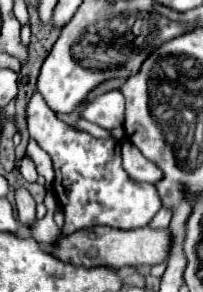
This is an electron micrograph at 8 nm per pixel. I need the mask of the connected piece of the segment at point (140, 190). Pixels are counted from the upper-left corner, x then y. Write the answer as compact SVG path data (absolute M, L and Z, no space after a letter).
M37 91L27 103L27 127L29 135L53 161L53 193L65 209L65 225L61 229L65 237L91 225L137 229L147 225L161 209L161 199L155 187L151 183L133 181L123 169L119 141L95 139L87 131L63 123Z

